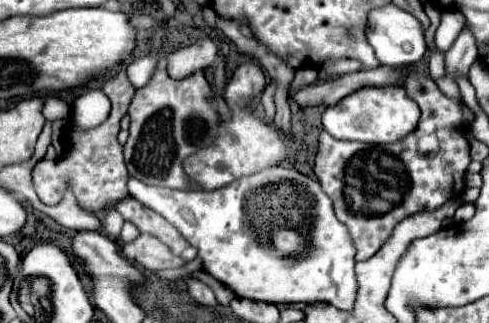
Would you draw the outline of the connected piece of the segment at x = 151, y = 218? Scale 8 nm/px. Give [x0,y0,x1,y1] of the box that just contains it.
[115,198,197,260]

